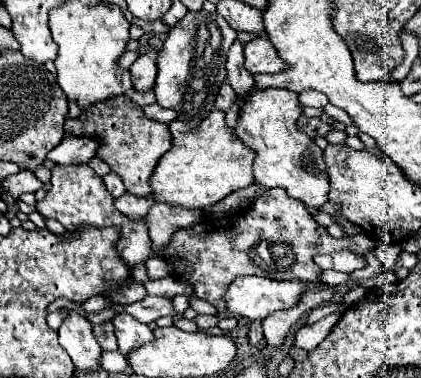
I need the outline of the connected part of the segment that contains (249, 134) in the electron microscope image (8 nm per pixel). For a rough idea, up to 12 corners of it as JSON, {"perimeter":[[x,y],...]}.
{"perimeter":[[255,88],[237,136],[253,174],[309,208],[325,204],[323,150],[297,118],[299,94]]}

